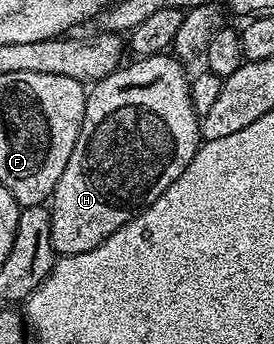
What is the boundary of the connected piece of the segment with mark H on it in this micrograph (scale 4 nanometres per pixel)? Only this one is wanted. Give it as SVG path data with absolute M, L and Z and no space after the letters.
M172 53L152 54L146 58L133 60L130 66L128 64L122 65L111 71L106 78L99 78L92 83L85 100L83 124L79 128L79 136L75 140L71 160L67 160L67 168L63 168L63 176L59 176L59 184L53 190L51 199L49 227L51 228L51 244L54 255L64 256L91 252L96 246L103 244L103 240L107 240L107 236L111 236L120 226L125 225L130 216L138 213L142 208L150 206L159 196L163 196L163 192L167 192L167 188L171 188L171 184L175 184L175 180L179 180L179 176L185 171L187 164L191 164L191 160L200 151L203 139L199 115L191 104L191 92L189 91L191 78L188 73L185 75L185 70L180 65L184 66Z

